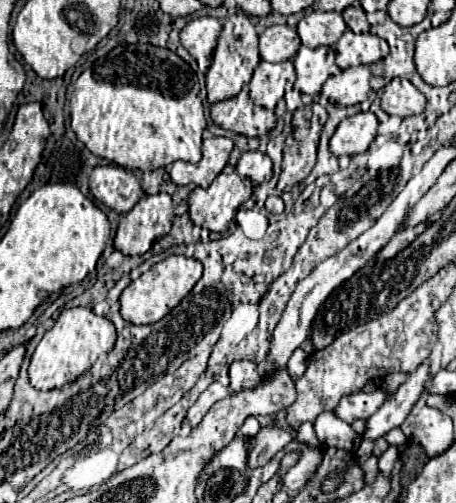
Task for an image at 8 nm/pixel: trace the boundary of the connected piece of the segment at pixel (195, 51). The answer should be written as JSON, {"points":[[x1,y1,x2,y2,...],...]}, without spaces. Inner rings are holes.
{"points":[[204,16,204,18,190,20,180,32,182,46,198,62,202,72,206,72,212,62,212,52,214,52,220,30,222,30,222,24,216,18]]}

